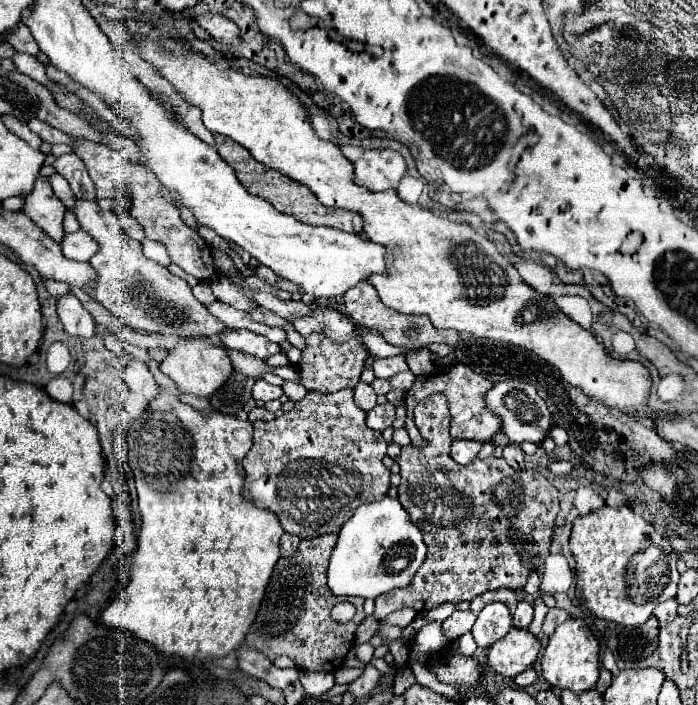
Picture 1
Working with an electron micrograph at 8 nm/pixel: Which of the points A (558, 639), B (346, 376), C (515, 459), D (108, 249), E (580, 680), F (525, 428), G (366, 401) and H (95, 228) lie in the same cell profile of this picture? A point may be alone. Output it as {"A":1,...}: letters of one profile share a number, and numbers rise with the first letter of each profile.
{"A":1,"B":2,"C":3,"D":4,"E":1,"F":5,"G":6,"H":4}

